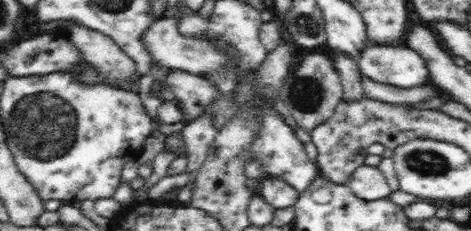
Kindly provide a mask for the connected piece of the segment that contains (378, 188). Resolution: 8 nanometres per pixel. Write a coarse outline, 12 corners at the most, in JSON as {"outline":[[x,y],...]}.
{"outline":[[365,163],[346,185],[369,201],[392,192],[378,167]]}

